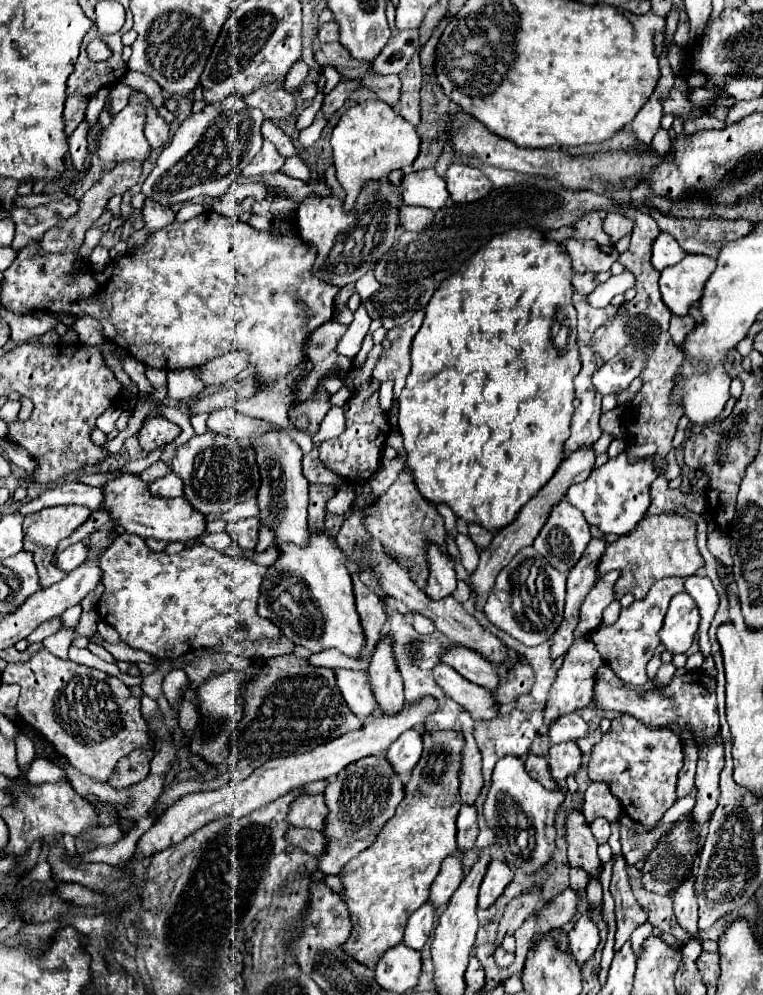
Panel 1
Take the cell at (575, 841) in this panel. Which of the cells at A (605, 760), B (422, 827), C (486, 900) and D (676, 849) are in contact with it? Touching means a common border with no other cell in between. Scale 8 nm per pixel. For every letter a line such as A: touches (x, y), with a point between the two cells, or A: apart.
A: apart
B: apart
C: apart
D: apart

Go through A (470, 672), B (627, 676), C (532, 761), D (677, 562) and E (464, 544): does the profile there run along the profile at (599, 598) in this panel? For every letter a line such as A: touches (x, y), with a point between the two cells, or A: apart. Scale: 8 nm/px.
A: apart
B: touches (594, 627)
C: apart
D: touches (616, 581)
E: apart

